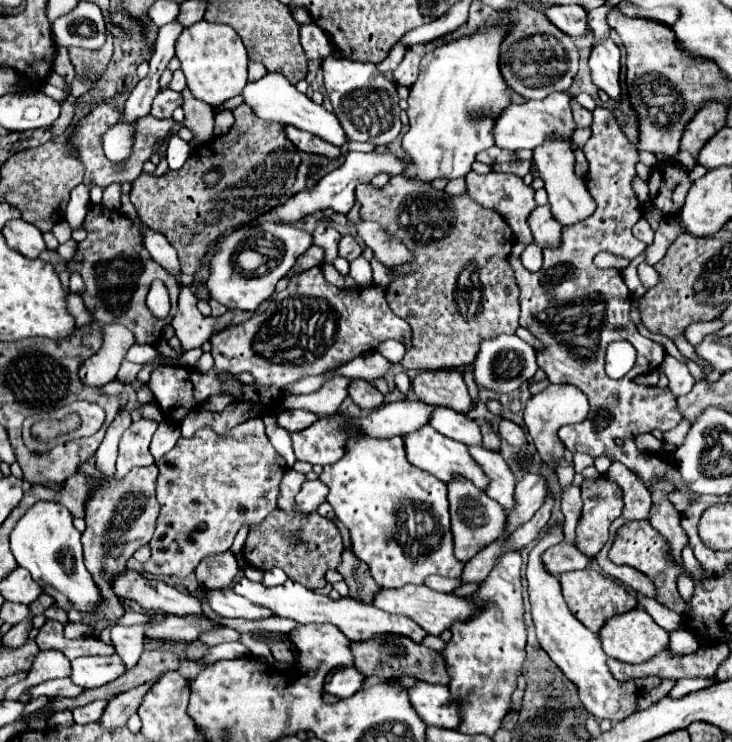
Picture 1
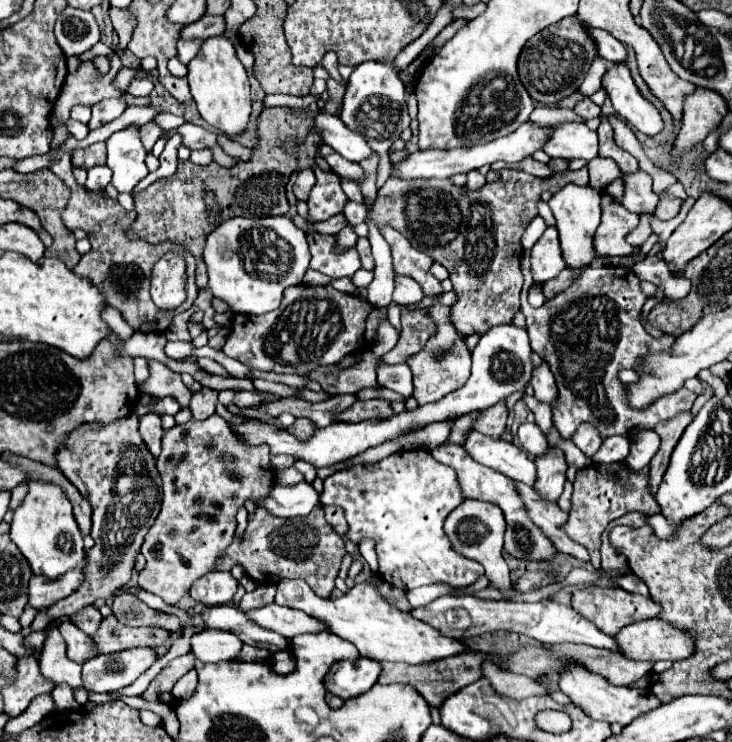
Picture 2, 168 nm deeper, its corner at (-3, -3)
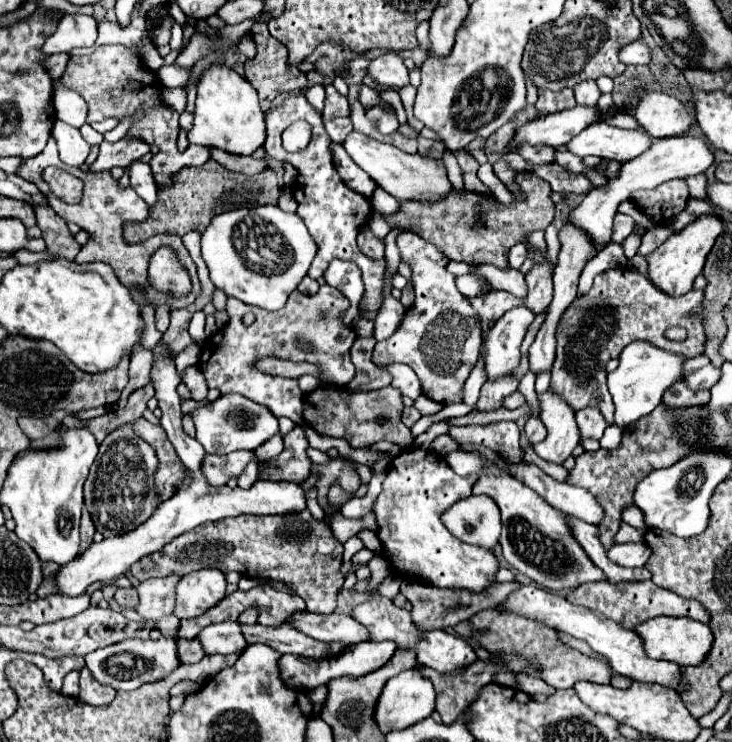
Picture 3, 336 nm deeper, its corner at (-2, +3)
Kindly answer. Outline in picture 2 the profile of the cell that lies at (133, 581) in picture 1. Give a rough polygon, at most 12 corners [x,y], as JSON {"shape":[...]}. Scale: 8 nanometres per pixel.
{"shape":[[204,607],[206,627],[242,643],[286,649],[286,637],[256,625],[238,607]]}

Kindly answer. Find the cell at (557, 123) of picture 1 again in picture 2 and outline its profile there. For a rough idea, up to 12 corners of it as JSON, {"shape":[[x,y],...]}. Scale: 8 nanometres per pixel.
{"shape":[[558,123],[542,147],[550,157],[594,159],[598,135],[586,123]]}

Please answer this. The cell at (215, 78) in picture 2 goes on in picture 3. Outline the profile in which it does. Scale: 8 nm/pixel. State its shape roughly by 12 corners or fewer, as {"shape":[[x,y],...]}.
{"shape":[[225,65],[197,83],[189,143],[251,155],[267,127],[257,91]]}

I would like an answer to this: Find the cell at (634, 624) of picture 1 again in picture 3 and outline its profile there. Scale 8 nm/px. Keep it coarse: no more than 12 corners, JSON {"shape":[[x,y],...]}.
{"shape":[[655,617],[635,631],[651,659],[699,665],[711,629],[689,617]]}

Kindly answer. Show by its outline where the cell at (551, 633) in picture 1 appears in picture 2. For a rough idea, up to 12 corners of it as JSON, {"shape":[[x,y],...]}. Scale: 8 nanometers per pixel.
{"shape":[[568,663],[560,689],[588,717],[628,725],[660,705]]}

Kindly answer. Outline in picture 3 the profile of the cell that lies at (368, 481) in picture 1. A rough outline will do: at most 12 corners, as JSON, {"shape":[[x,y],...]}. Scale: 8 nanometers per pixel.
{"shape":[[433,451],[391,461],[373,503],[401,579],[483,593],[499,561],[441,513],[471,495]]}

